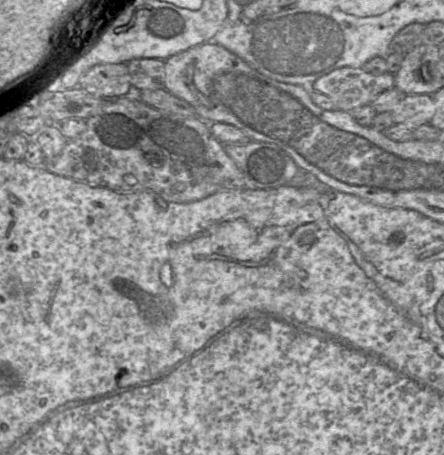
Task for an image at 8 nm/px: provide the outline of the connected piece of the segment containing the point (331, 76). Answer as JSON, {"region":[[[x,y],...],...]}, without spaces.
{"region":[[[341,67],[314,81],[311,90],[329,97],[336,110],[350,112],[371,104],[378,95],[393,87],[392,73],[373,75],[363,68]]]}

